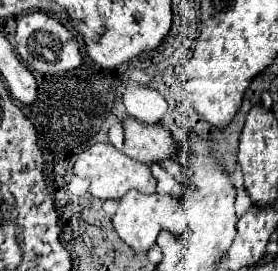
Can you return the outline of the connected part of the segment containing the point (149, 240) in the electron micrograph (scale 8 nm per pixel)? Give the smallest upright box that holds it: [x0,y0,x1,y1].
[113,189,187,253]

